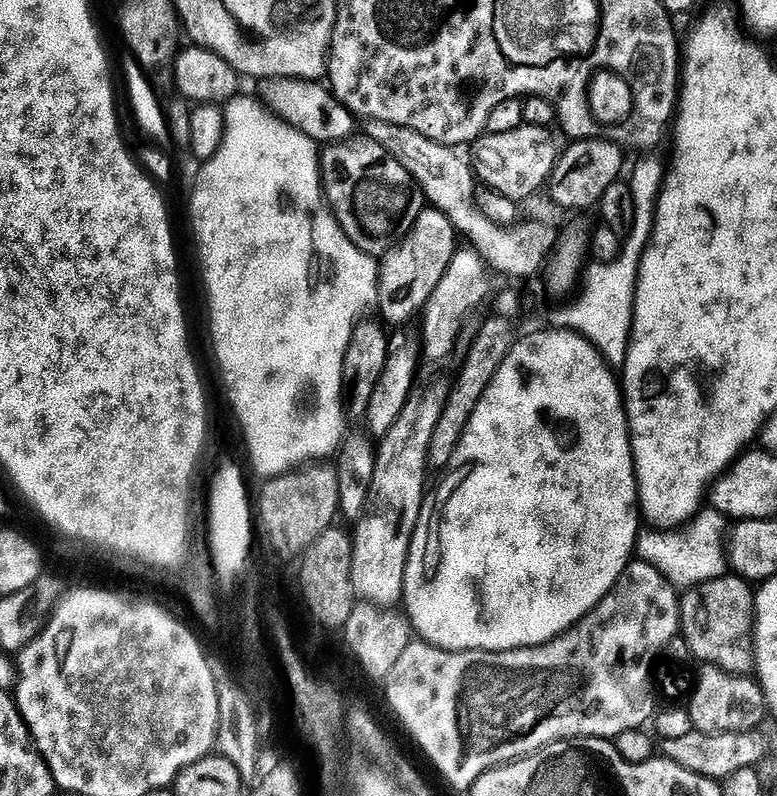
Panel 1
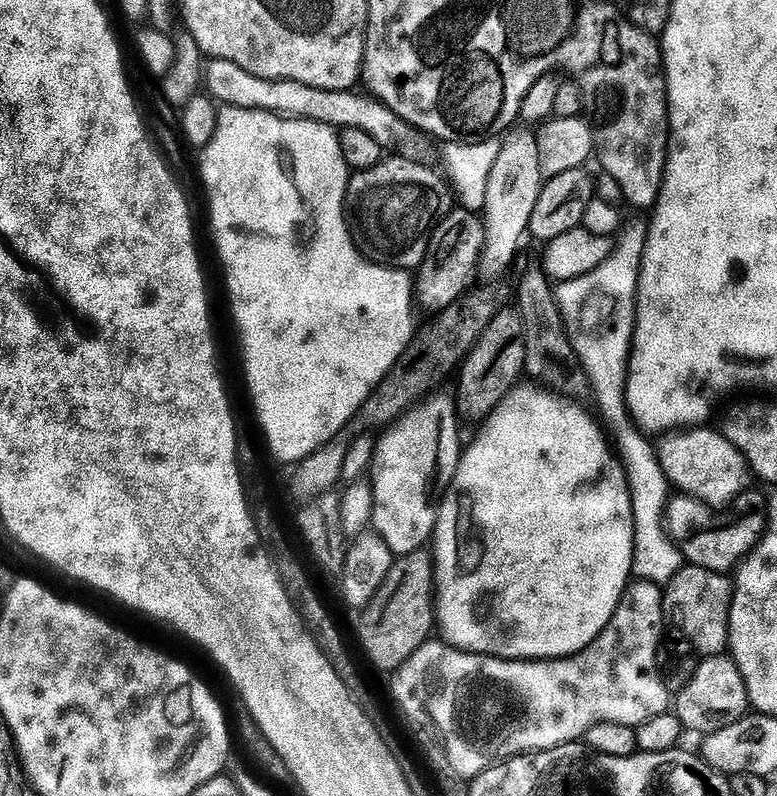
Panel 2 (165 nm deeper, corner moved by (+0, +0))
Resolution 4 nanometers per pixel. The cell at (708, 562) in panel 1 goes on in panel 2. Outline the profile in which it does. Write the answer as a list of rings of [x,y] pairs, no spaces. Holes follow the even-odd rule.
[[[636,426],[614,430],[609,434],[618,458],[627,474],[628,490],[631,494],[632,524],[635,530],[632,539],[632,571],[639,580],[666,586],[685,565],[679,548],[666,531],[667,507],[671,489],[658,461],[657,449]]]

